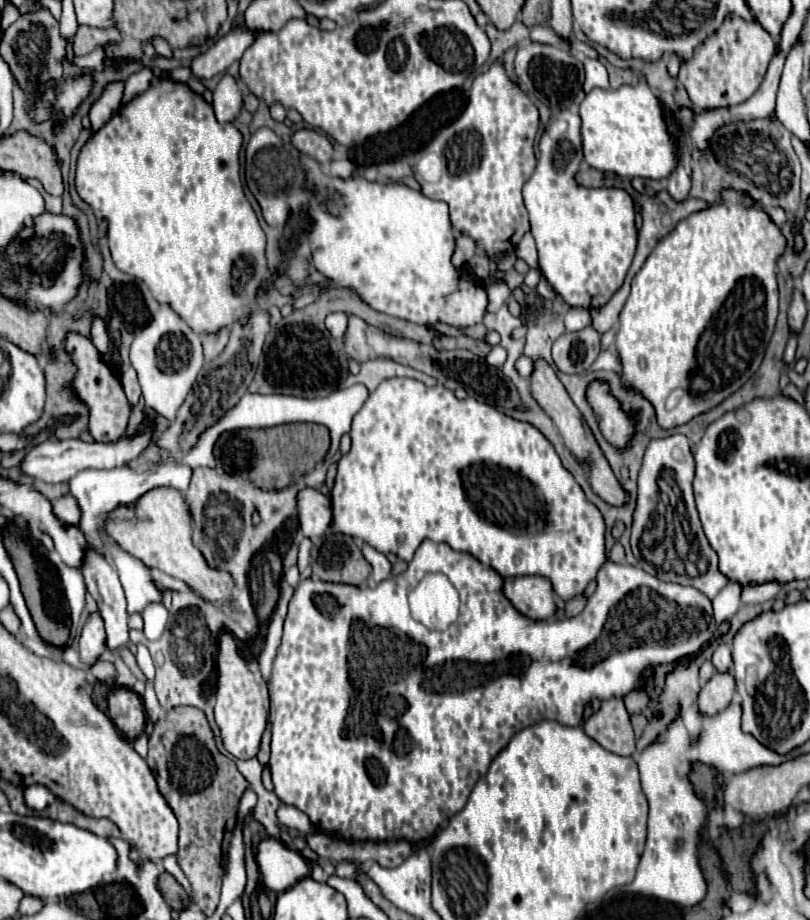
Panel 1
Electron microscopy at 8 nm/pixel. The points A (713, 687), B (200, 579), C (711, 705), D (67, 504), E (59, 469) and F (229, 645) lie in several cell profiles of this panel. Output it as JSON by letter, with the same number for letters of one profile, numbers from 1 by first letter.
{"A":1,"B":2,"C":1,"D":3,"E":4,"F":5}

